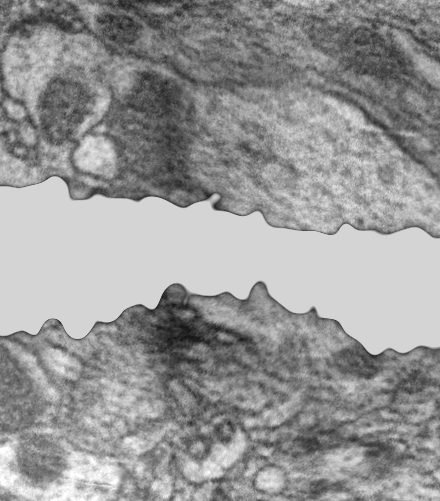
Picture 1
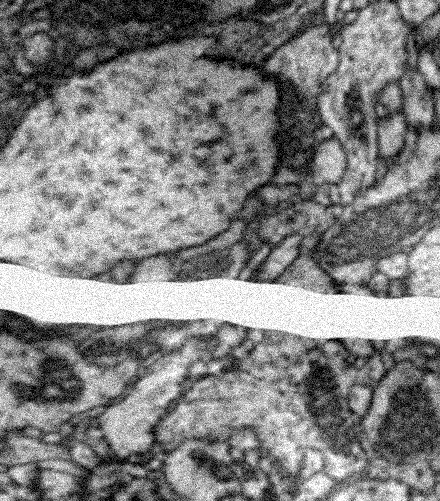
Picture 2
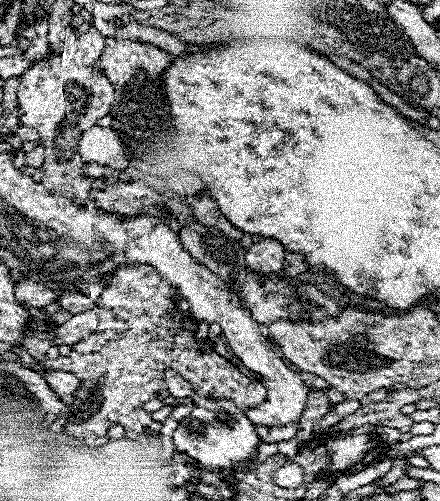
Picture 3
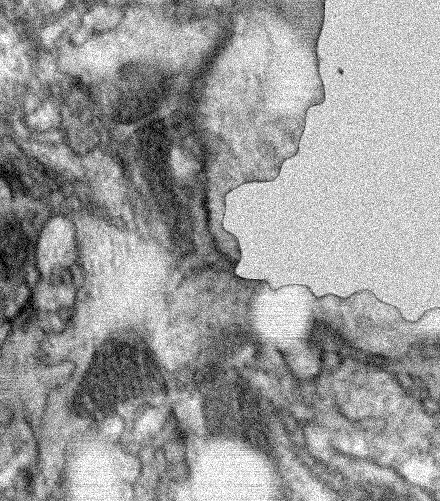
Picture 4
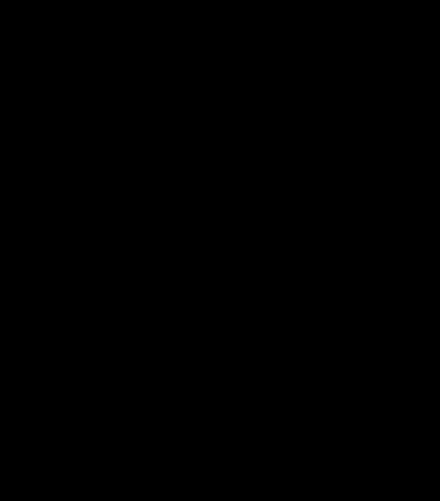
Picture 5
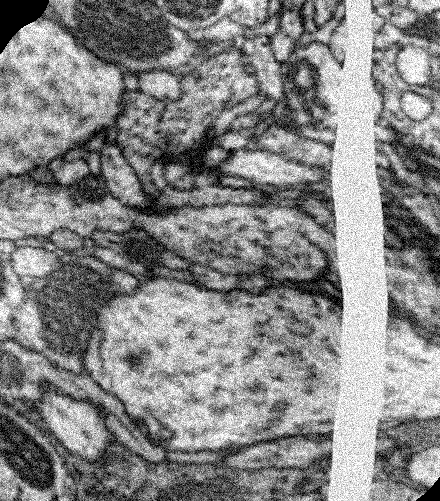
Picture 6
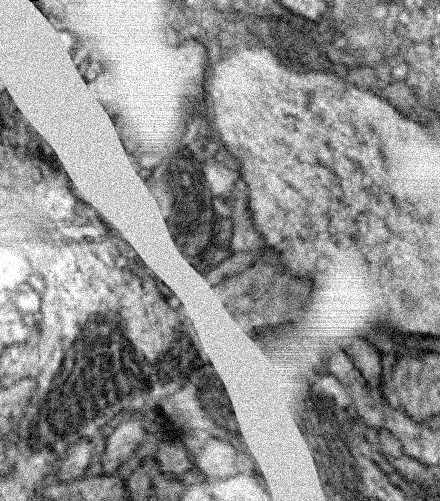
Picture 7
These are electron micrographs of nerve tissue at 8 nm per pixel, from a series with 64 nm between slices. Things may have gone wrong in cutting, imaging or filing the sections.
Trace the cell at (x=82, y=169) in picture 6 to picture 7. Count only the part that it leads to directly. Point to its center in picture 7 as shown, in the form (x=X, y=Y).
(x=222, y=458)

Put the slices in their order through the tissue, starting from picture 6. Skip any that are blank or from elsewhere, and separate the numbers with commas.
6, 1, 3, 2, 4, 7

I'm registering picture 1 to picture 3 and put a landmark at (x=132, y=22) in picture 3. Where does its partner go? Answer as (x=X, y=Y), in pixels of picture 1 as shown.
(x=135, y=26)

